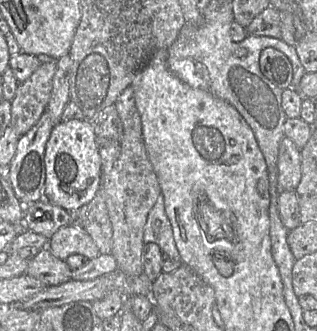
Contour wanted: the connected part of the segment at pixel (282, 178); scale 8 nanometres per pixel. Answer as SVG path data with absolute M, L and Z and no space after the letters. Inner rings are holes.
M287 137L279 145L277 168L280 193L294 191L301 179L301 156L300 150Z

